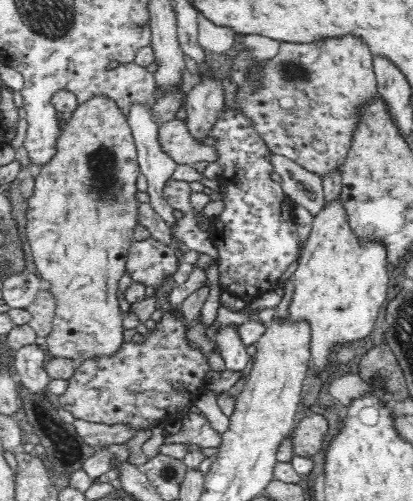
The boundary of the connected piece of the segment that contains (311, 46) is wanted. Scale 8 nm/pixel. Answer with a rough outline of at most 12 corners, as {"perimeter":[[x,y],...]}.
{"perimeter":[[362,39],[282,42],[240,83],[270,153],[323,179],[378,96]]}

